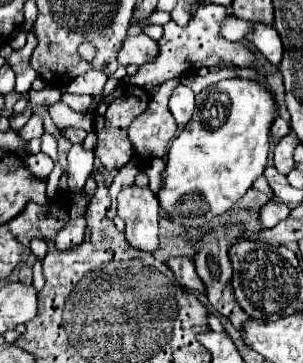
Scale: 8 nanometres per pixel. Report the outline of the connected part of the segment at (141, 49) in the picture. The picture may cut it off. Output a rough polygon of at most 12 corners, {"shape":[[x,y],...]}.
{"shape":[[144,34],[128,36],[118,64],[142,66],[158,54],[156,42]]}

